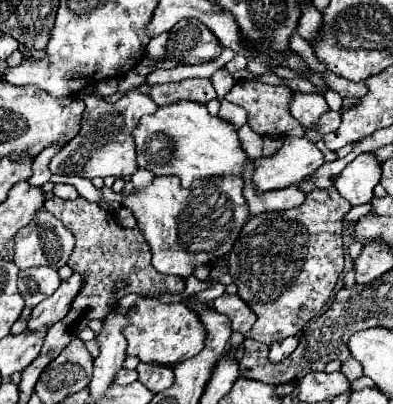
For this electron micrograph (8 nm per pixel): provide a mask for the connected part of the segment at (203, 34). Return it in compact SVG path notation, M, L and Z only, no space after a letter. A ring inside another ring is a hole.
M197 19L179 21L169 31L165 59L177 59L183 65L199 65L221 55L221 43L211 29Z

